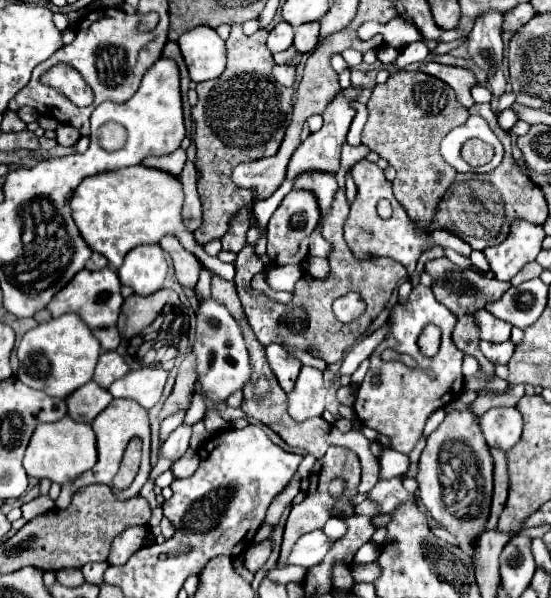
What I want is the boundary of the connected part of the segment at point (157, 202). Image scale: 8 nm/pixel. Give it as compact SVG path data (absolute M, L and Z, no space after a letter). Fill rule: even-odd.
M143 164L109 170L83 178L71 198L71 210L81 236L91 250L103 254L113 268L123 264L129 250L141 244L159 244L167 234L175 236L183 248L193 252L199 260L207 260L207 254L195 244L193 234L183 224L183 184L173 174Z

